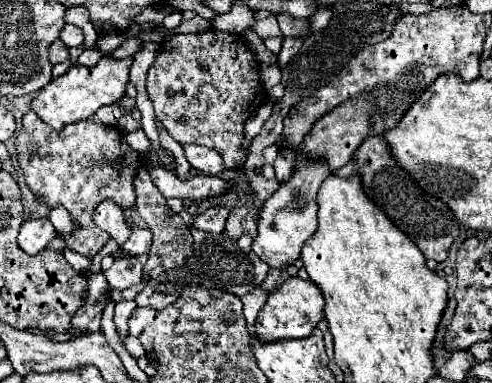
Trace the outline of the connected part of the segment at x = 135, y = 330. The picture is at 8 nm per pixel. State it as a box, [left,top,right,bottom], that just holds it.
[130,309,156,337]

